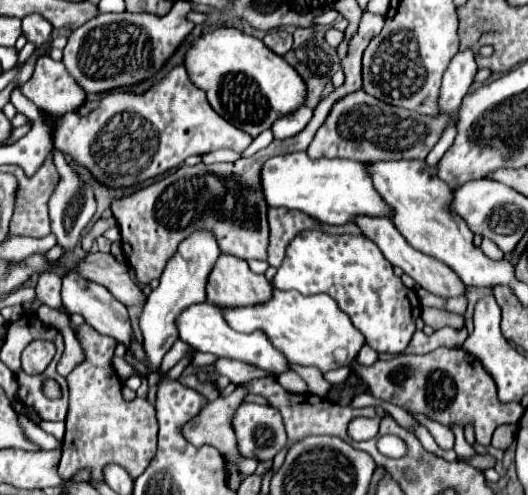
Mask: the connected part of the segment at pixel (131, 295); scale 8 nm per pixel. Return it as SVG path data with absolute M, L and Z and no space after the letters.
M89 254L77 264L77 268L89 280L103 284L125 306L143 308L147 296L143 294L139 282L131 276L127 262L117 262L113 254Z

